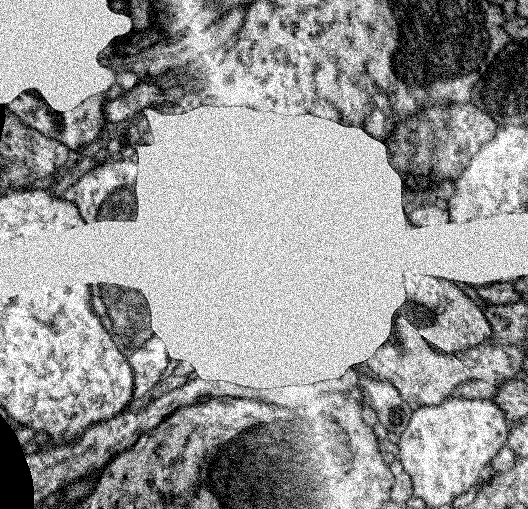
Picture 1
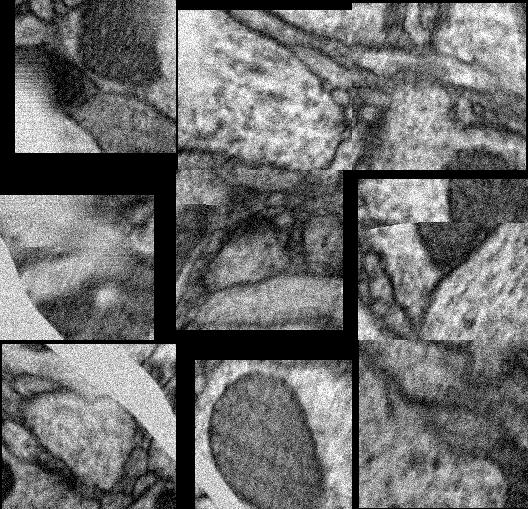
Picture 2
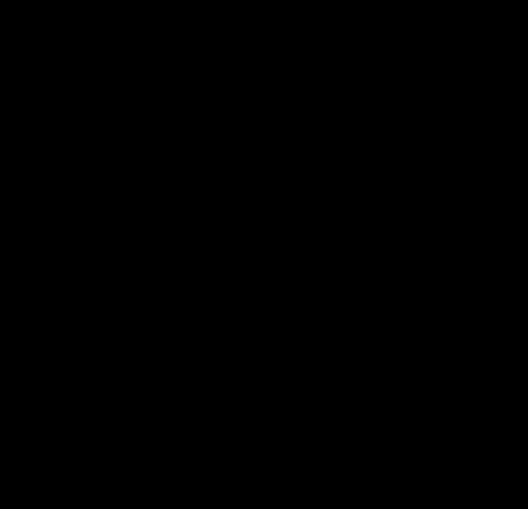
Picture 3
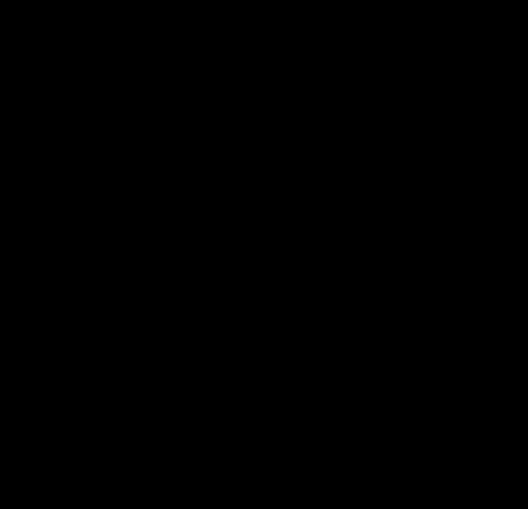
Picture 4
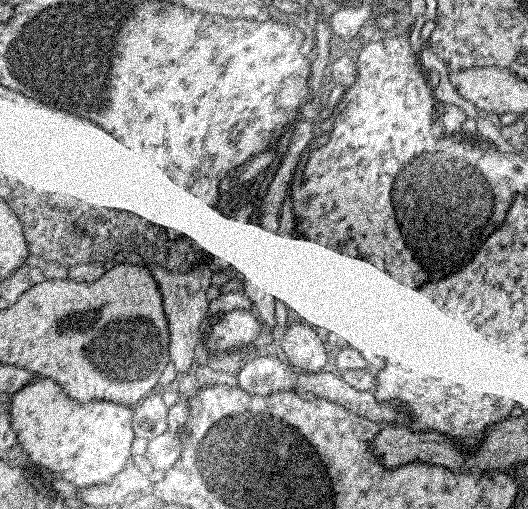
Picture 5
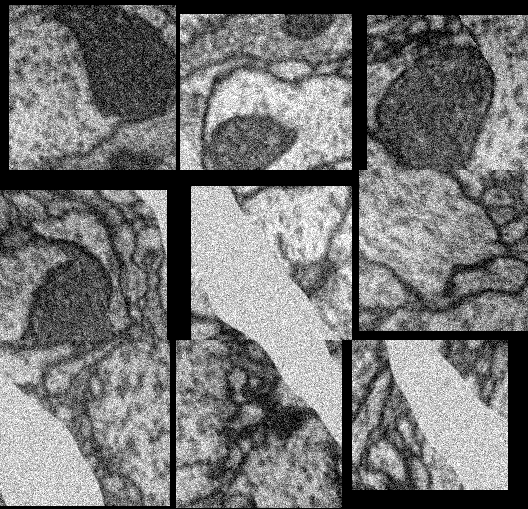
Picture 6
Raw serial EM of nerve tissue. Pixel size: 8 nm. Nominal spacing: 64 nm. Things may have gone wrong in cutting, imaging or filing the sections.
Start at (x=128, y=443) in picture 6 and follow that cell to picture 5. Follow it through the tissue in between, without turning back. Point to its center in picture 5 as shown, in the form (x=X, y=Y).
(x=171, y=96)

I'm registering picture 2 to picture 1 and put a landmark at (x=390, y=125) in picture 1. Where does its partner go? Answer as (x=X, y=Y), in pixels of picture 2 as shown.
(x=171, y=115)

